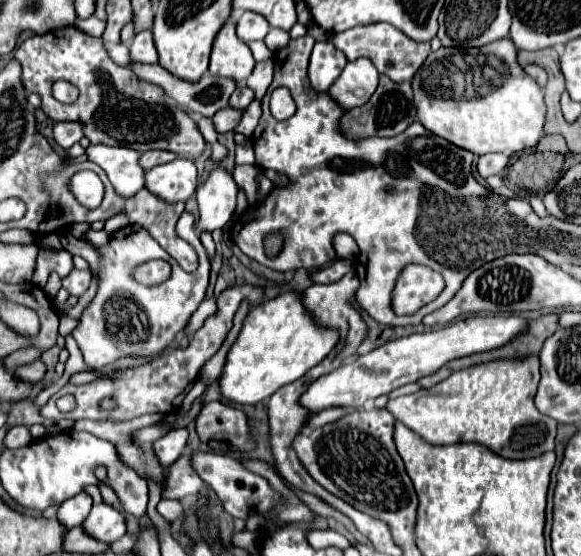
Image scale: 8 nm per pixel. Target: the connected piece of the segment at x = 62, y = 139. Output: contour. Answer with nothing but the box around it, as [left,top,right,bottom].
[54,121,84,149]

